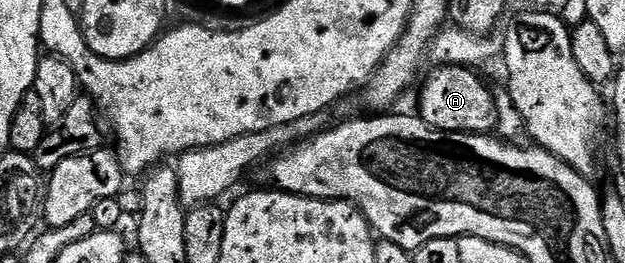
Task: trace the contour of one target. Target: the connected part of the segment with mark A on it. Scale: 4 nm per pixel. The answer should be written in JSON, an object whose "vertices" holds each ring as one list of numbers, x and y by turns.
{"vertices":[[438,66,421,87,419,118,435,131,470,131,472,135,492,132,496,125,494,92,485,88,476,70,467,67]]}

